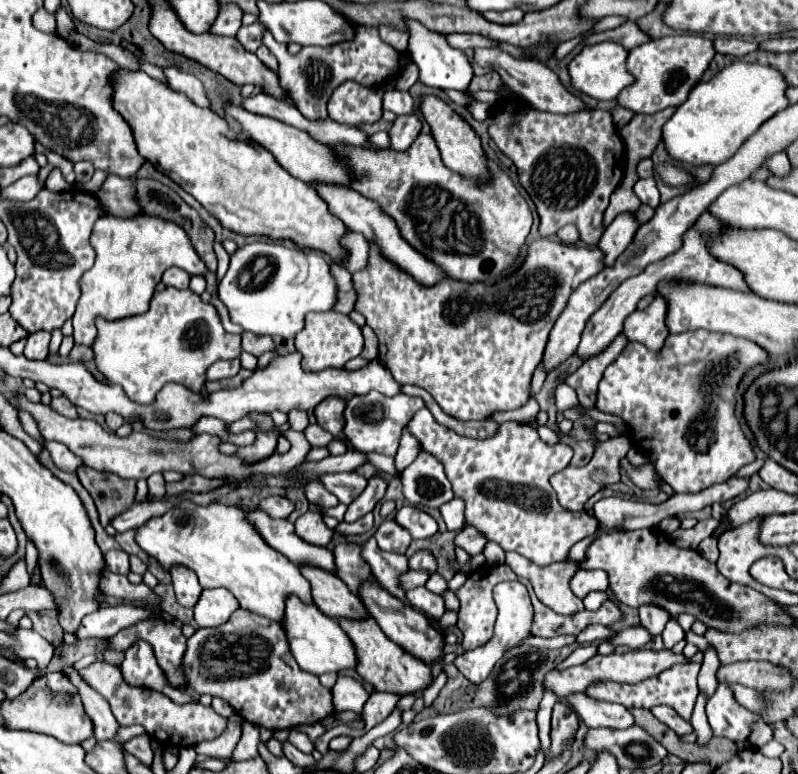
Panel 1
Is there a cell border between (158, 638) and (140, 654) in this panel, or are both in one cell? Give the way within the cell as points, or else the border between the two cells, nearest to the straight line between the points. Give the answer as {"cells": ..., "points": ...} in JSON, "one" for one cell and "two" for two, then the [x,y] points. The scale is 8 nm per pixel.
{"cells":"two","points":[[124,652],[127,652],[133,644],[136,644],[136,641],[145,641],[145,644],[152,646],[153,656],[156,656],[157,664],[162,672]]}

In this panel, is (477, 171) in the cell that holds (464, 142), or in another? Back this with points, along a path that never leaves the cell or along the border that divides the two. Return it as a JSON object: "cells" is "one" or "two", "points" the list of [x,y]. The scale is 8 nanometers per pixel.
{"cells":"one","points":[[475,157]]}

